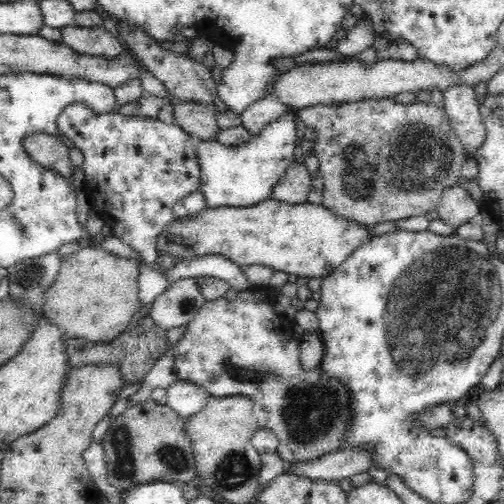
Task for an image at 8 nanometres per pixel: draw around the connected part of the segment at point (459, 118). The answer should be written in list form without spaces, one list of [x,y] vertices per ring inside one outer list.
[[[468,83],[449,86],[444,92],[444,110],[466,154],[474,154],[485,139],[485,128],[474,89]]]

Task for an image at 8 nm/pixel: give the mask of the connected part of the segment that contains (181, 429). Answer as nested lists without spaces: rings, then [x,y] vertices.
[[[150,398],[140,404],[126,407],[124,412],[112,421],[101,441],[108,482],[123,491],[153,481],[183,484],[192,483],[196,479],[196,461],[191,440],[185,431],[185,420],[168,404],[158,405]]]

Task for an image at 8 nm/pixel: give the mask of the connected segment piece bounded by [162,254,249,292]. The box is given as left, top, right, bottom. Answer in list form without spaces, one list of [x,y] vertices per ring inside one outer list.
[[[219,254],[182,259],[170,271],[162,273],[166,275],[169,283],[178,279],[206,276],[226,281],[236,292],[245,291],[249,286],[243,267]]]

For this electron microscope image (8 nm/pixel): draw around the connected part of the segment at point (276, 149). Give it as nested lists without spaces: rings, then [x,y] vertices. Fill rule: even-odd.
[[[296,109],[290,110],[282,118],[264,126],[256,138],[235,147],[216,140],[197,141],[197,167],[201,172],[197,191],[205,196],[206,208],[250,207],[270,199],[274,186],[294,163],[294,148],[299,142],[295,127],[297,118]]]

